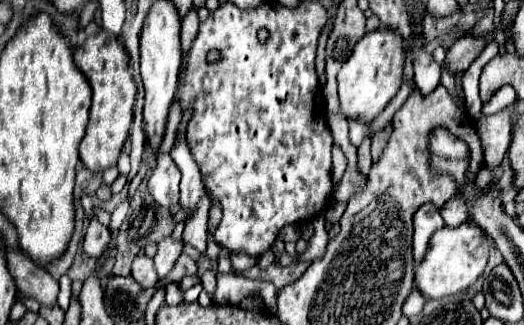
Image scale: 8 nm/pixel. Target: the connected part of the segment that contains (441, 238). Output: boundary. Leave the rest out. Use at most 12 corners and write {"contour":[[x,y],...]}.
{"contour":[[473,223],[433,233],[415,287],[425,299],[457,295],[487,265]]}

